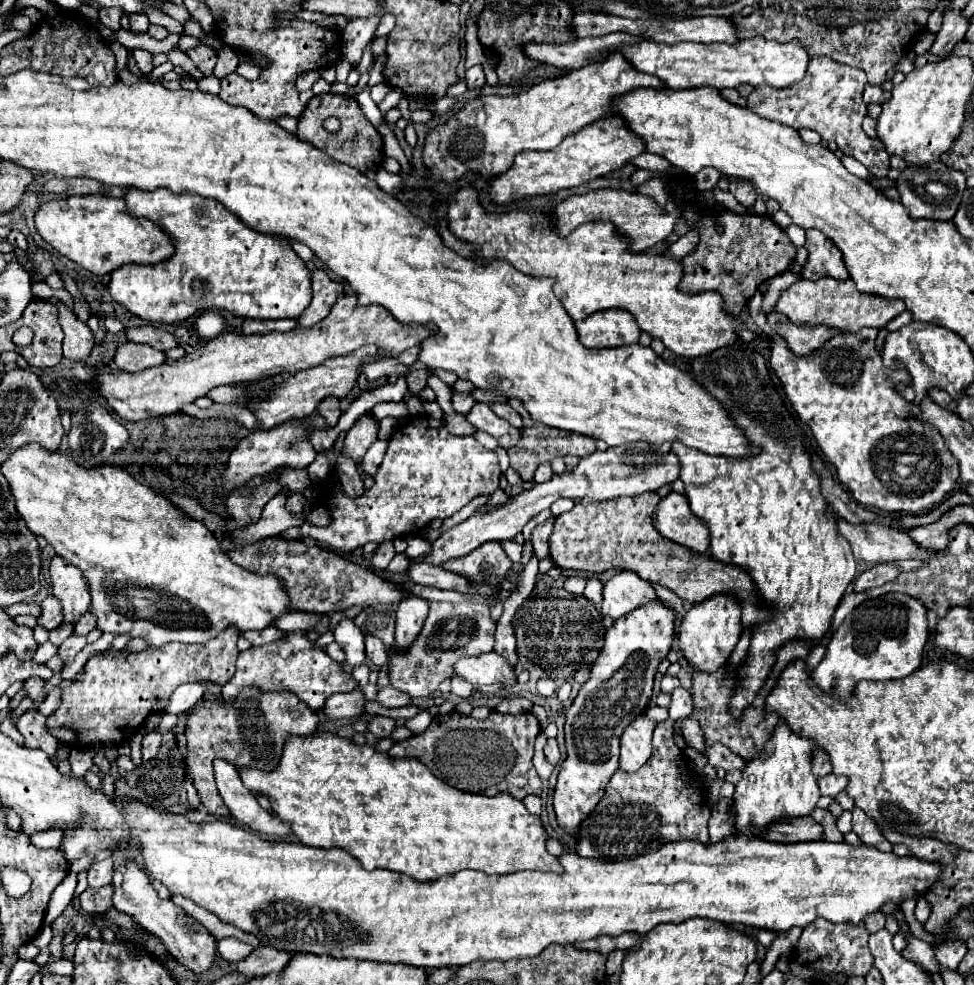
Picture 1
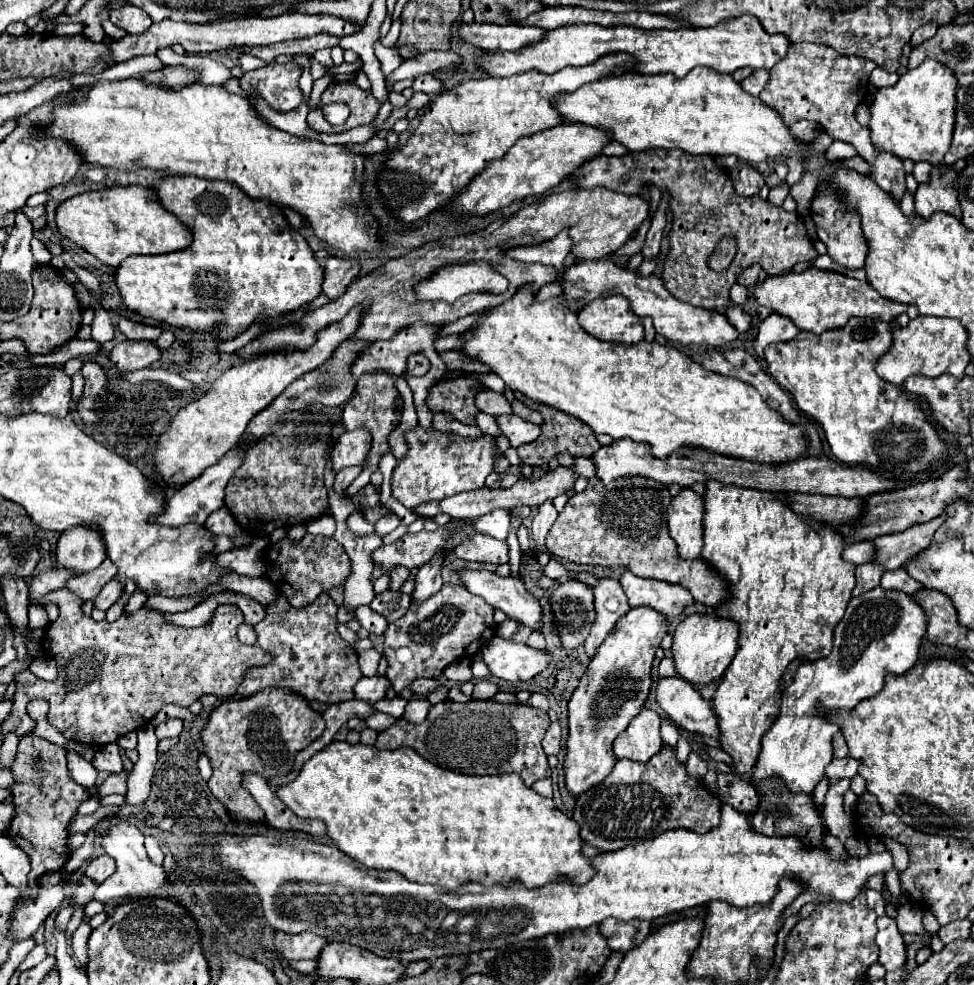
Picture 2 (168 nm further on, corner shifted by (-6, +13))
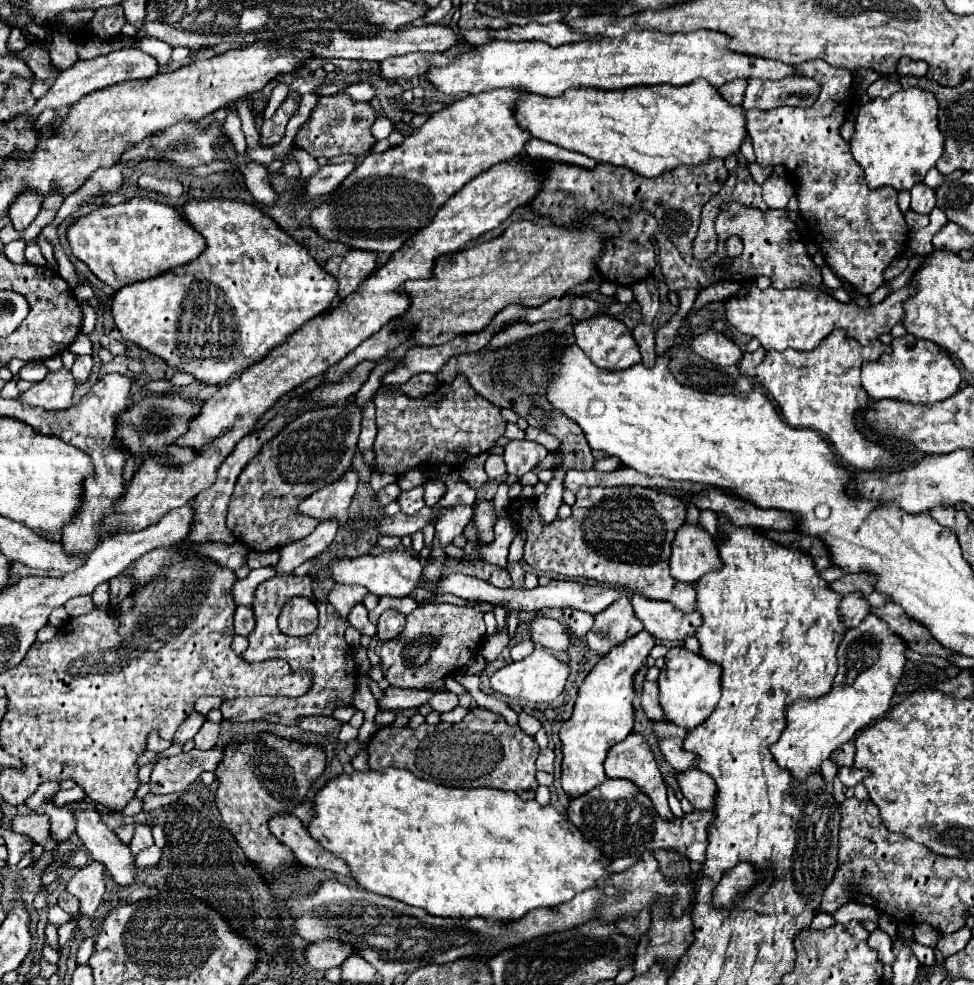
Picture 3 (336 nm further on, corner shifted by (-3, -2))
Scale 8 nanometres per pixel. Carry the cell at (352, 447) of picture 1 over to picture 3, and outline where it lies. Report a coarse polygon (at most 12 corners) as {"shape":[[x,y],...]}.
{"shape":[[358,472],[338,480],[308,496],[300,512],[346,524]]}

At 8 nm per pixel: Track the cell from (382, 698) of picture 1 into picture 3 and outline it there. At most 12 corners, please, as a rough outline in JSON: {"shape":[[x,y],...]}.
{"shape":[[434,692],[428,704],[436,712],[448,712],[458,706],[452,692]]}

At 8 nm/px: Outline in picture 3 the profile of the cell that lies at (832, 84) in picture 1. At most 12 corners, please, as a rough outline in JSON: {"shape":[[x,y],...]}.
{"shape":[[794,66],[810,108],[746,110],[760,166],[798,182],[830,270],[872,294],[908,228],[840,136],[854,74]]}

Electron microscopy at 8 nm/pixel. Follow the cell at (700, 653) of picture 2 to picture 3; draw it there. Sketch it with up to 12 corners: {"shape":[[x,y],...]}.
{"shape":[[670,648],[658,678],[666,718],[686,730],[720,700],[720,666]]}

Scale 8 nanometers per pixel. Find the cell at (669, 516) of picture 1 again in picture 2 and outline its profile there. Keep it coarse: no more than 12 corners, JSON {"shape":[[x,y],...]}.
{"shape":[[683,489],[669,535],[683,559],[703,547],[703,497]]}

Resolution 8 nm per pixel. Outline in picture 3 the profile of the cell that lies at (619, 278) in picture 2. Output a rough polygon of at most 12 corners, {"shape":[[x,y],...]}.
{"shape":[[716,330],[696,336],[692,350],[720,366],[736,364],[742,350]]}

